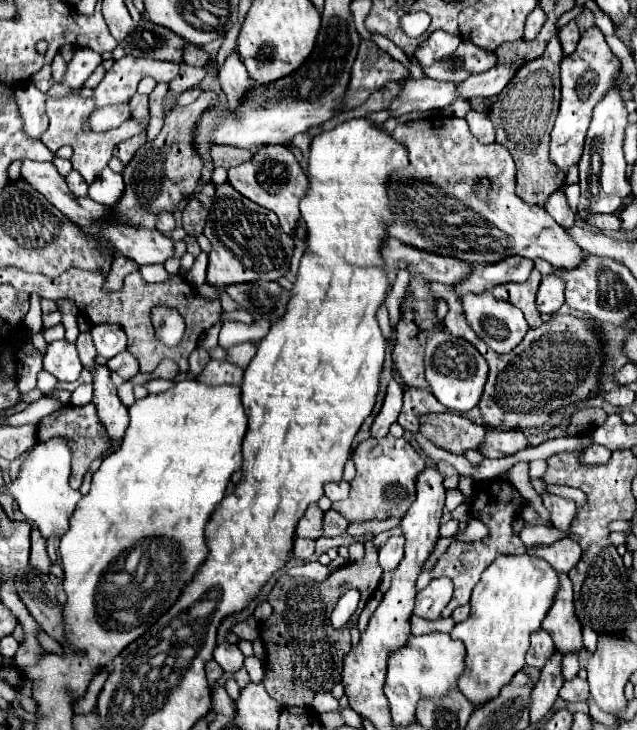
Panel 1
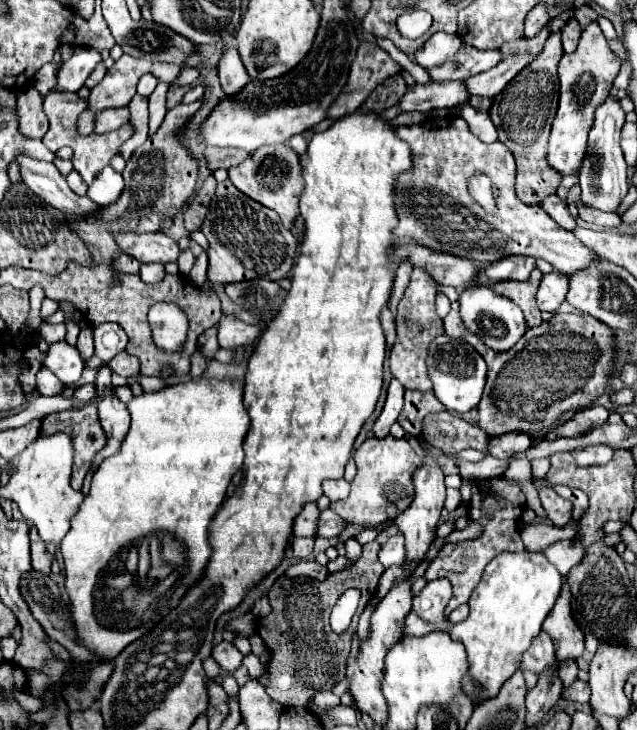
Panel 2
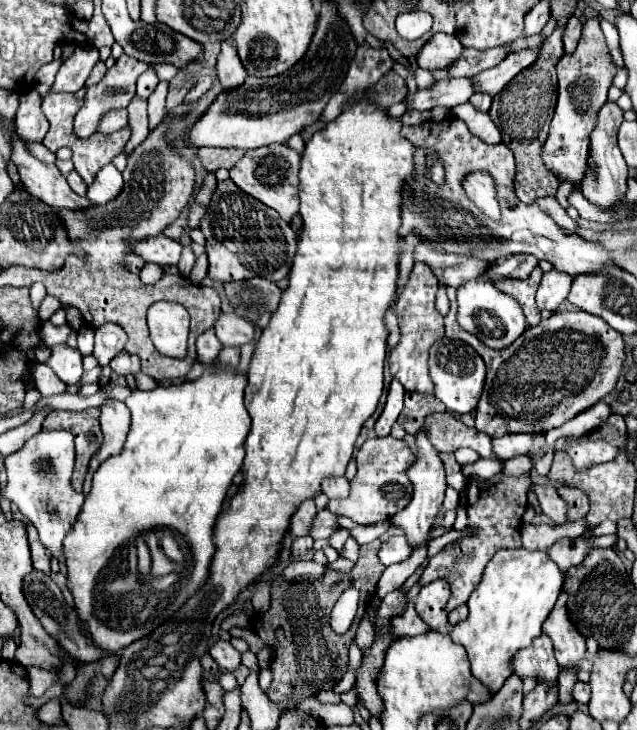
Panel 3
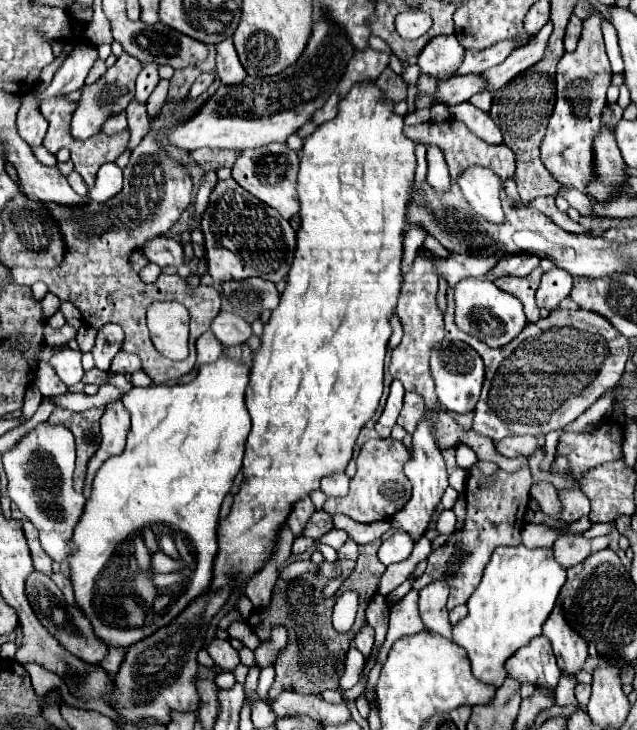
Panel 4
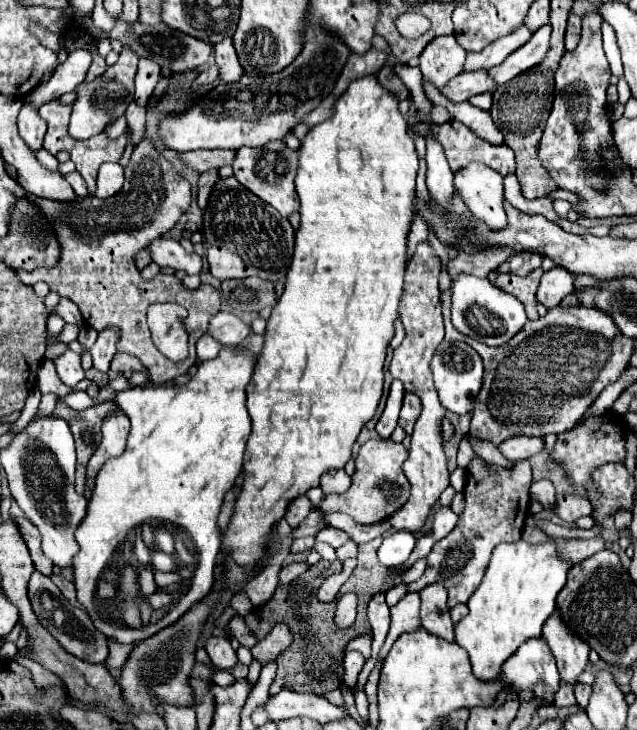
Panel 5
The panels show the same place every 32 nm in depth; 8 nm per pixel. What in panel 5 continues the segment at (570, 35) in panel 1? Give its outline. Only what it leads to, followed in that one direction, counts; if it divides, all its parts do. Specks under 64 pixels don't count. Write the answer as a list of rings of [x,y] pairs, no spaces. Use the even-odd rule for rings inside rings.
[[[570,14],[568,28],[566,28],[566,50],[572,52],[578,42],[580,42],[580,16]]]

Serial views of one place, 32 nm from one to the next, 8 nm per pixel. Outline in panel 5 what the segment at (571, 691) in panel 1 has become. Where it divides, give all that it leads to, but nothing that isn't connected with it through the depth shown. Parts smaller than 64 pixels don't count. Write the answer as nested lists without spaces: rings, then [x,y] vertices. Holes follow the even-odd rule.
[[[576,684],[576,688],[574,688],[574,694],[576,694],[576,700],[578,700],[578,706],[580,706],[582,710],[588,706],[590,692],[592,692],[592,688],[590,688],[588,684]]]

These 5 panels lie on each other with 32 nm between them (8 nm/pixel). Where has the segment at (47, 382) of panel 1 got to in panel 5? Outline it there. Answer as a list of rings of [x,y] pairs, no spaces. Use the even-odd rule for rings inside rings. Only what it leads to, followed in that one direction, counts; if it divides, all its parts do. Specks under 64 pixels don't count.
[[[50,360],[42,362],[42,366],[40,366],[40,370],[38,370],[36,386],[38,386],[38,390],[40,390],[42,394],[52,392],[52,394],[56,394],[56,396],[60,396],[60,398],[66,396],[66,394],[70,394],[70,392],[74,392],[70,386],[62,384],[62,380],[58,378],[56,368],[54,368],[54,364],[52,364]]]

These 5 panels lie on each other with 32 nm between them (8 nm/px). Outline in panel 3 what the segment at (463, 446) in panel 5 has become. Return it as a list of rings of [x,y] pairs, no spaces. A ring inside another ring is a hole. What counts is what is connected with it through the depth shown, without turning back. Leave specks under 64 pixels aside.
[[[462,448],[457,450],[455,453],[455,459],[460,465],[474,463],[478,461],[481,457],[480,455],[470,448]]]

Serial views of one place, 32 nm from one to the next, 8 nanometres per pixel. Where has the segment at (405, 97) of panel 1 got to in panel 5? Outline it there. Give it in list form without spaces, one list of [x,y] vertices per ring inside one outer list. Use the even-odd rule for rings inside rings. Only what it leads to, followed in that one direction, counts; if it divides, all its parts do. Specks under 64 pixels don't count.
[[[464,72],[458,74],[456,78],[452,78],[450,82],[446,82],[440,88],[440,94],[446,96],[450,102],[464,102],[474,94],[482,94],[482,92],[492,92],[494,84],[492,78],[488,76],[488,72]]]

